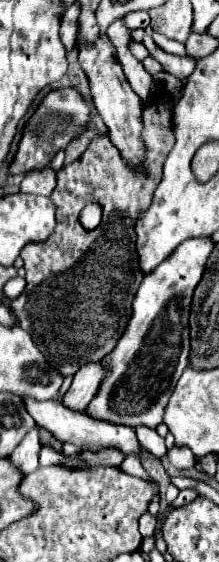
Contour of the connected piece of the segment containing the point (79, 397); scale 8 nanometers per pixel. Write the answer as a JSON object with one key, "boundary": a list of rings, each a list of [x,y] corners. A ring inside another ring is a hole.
{"boundary":[[[92,361],[92,363],[84,363],[76,375],[74,381],[70,385],[70,389],[66,391],[64,397],[64,405],[68,409],[76,409],[76,411],[86,411],[88,403],[94,399],[94,395],[98,393],[104,375],[108,371],[108,365],[104,361]]]}

